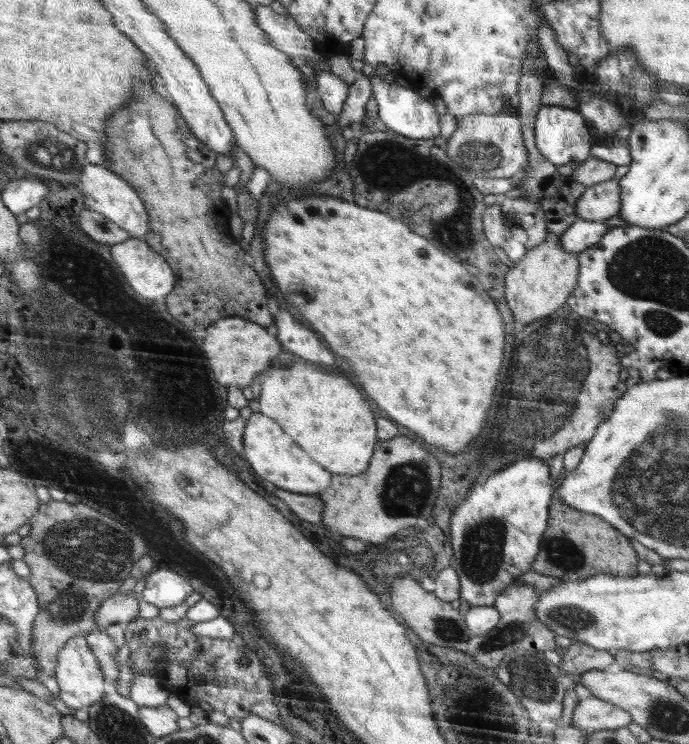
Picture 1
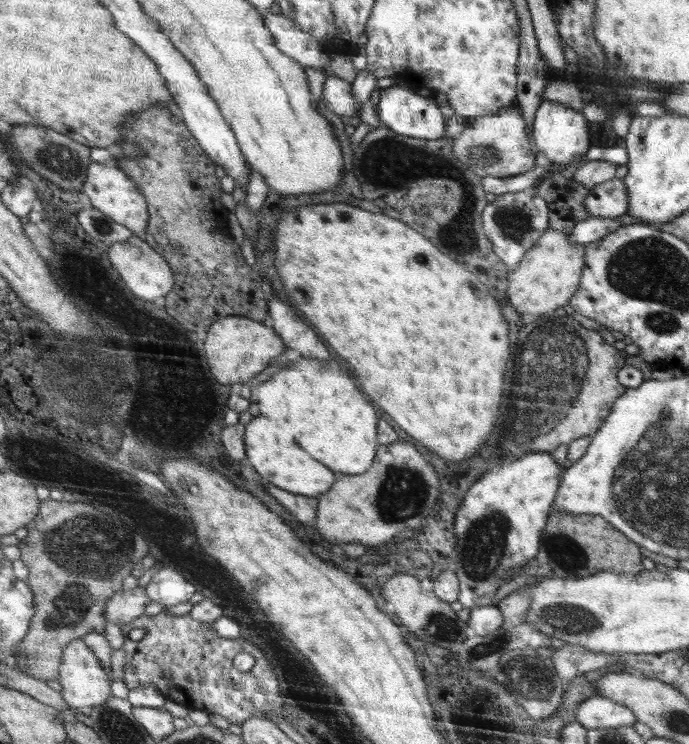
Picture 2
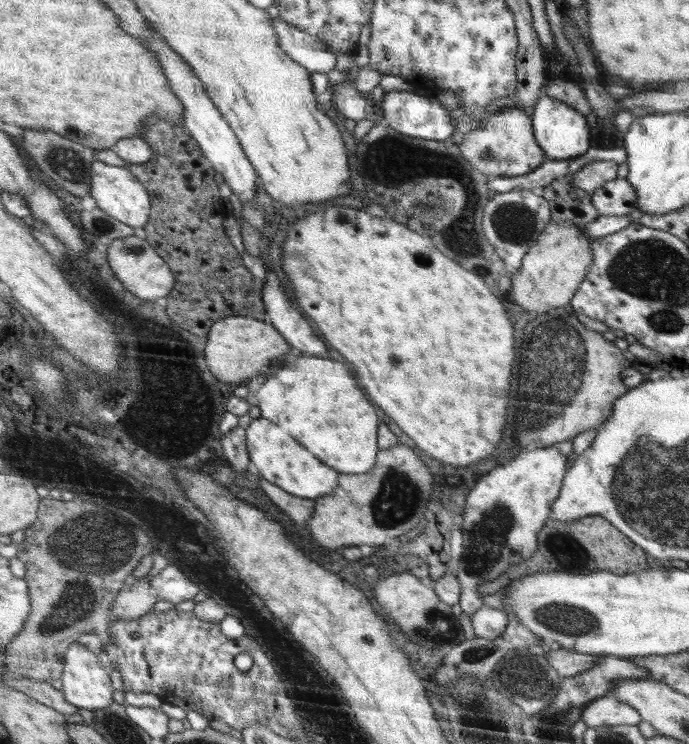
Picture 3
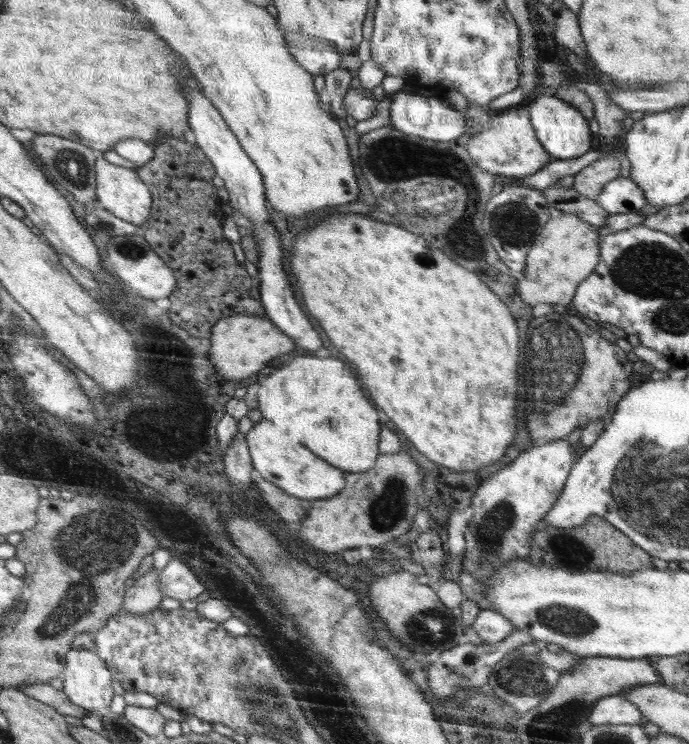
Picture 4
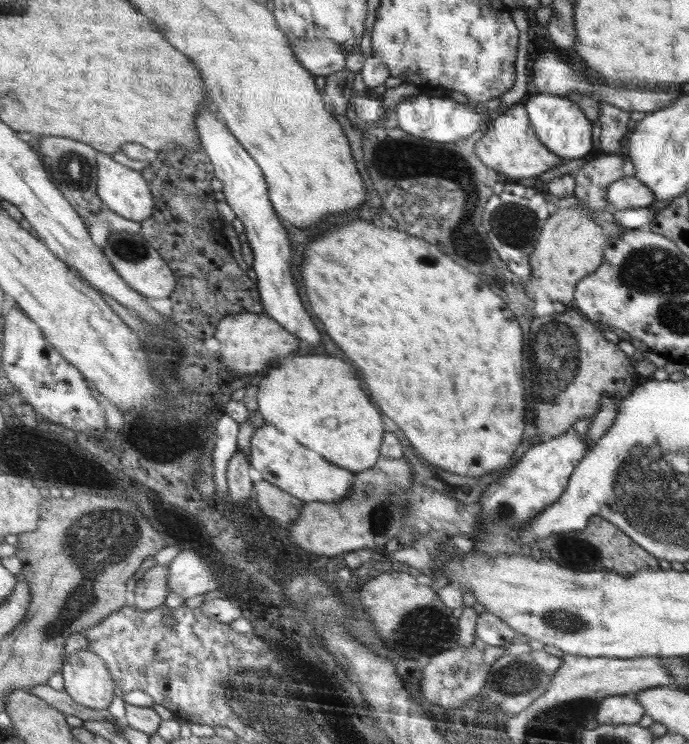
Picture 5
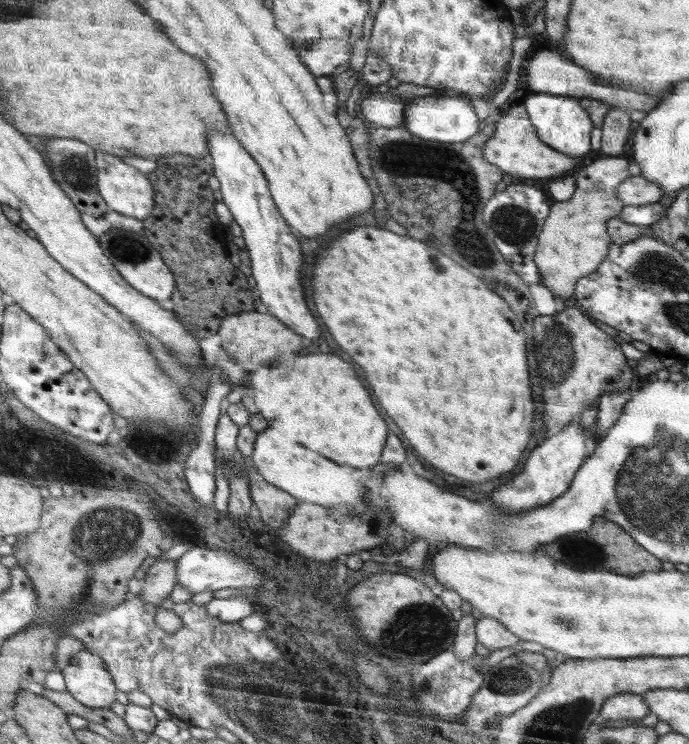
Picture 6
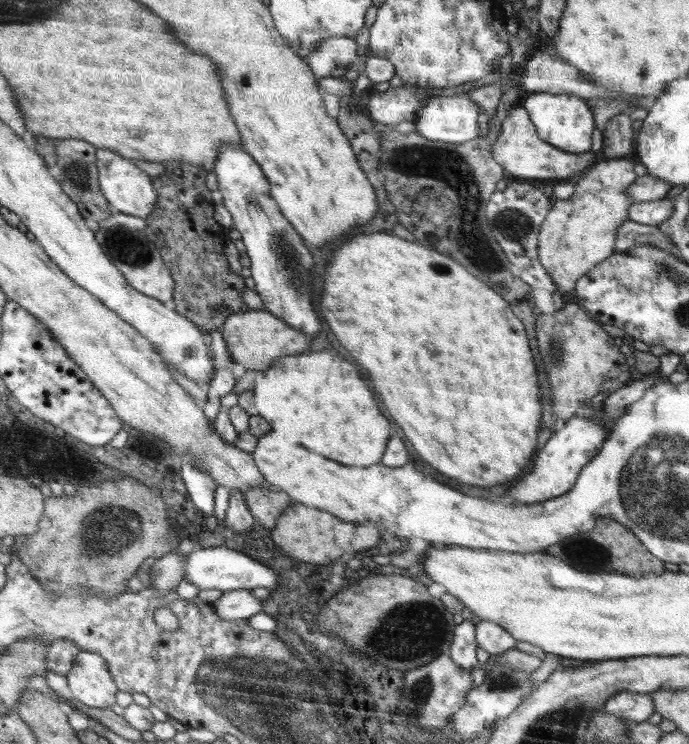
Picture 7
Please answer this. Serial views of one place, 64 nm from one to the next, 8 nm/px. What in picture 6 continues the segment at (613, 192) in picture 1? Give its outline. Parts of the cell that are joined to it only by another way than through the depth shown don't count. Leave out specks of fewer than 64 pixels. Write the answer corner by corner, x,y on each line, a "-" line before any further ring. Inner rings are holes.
632,175
619,184
615,196
628,207
659,202
663,194
663,190
655,182
650,182
640,175

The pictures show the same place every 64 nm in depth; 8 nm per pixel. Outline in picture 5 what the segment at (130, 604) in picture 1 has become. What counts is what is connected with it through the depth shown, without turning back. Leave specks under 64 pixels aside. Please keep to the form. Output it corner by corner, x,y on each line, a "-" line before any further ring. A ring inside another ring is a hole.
155,565
136,583
130,604
140,609
153,609
162,605
169,594
168,566

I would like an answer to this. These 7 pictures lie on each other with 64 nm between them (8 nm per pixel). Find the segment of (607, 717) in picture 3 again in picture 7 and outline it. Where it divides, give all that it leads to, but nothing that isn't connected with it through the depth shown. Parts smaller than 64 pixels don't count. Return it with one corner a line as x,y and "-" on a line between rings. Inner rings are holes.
627,692
616,694
607,700
603,712
616,718
637,724
646,721
655,712
654,699
650,693

